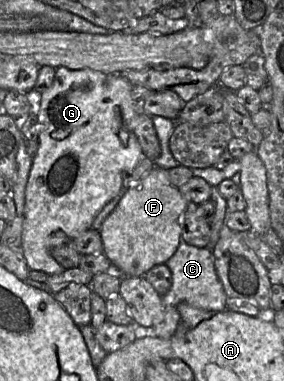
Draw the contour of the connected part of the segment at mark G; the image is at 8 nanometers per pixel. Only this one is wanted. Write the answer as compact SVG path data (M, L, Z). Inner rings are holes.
M59 67L56 69L53 84L42 93L36 109L36 116L38 121L43 125L43 130L38 139L39 146L33 156L31 170L25 187L25 204L22 215L23 231L21 249L30 270L43 271L48 275L64 272L66 269L50 254L51 249L62 244L70 243L73 239L90 229L95 217L101 209L122 190L124 181L131 174L133 169L142 159L147 158L134 132L137 126L137 116L143 113L143 100L136 101L133 99L133 88L134 86L132 83L119 74L104 74L89 69L71 70L66 67Z

